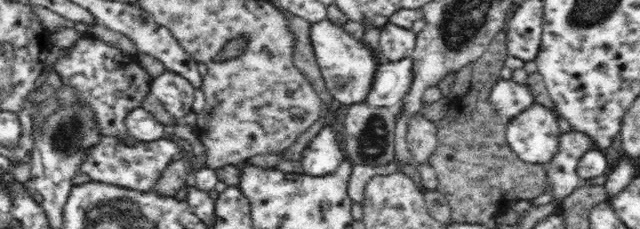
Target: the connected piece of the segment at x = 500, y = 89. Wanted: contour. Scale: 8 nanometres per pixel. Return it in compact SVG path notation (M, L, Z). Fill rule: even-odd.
M513 80L498 81L489 92L489 104L493 110L502 113L508 119L516 117L533 103L533 95L527 85L518 85Z

